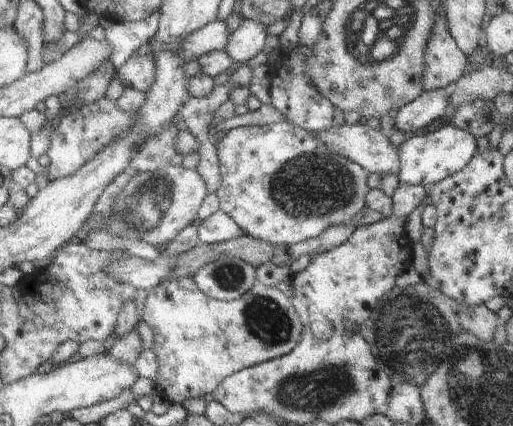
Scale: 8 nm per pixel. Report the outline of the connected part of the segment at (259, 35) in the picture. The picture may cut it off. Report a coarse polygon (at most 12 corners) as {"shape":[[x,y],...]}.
{"shape":[[246,19],[226,52],[237,65],[261,55],[268,26]]}

